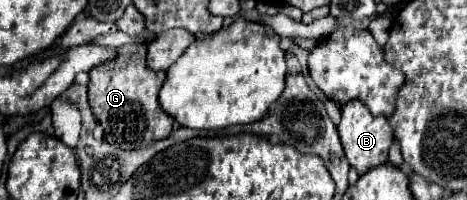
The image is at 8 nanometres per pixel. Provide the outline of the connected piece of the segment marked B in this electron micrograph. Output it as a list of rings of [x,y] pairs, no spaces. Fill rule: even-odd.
[[[350,101],[342,107],[342,121],[338,123],[338,133],[340,133],[340,143],[344,147],[344,155],[350,163],[350,167],[354,167],[358,171],[358,175],[364,175],[372,167],[378,167],[378,165],[388,161],[388,149],[394,141],[388,119],[386,117],[374,117],[366,109],[364,103]]]

